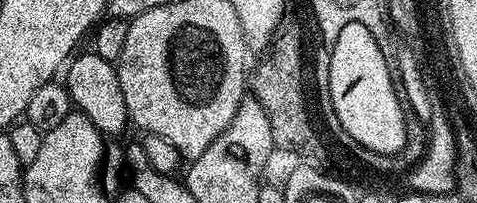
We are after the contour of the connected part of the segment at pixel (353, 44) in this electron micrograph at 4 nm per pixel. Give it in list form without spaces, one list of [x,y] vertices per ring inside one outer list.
[[[356,22],[340,26],[329,51],[328,88],[341,127],[375,156],[398,155],[407,142],[407,120],[393,92],[389,59],[381,52],[373,32]]]

